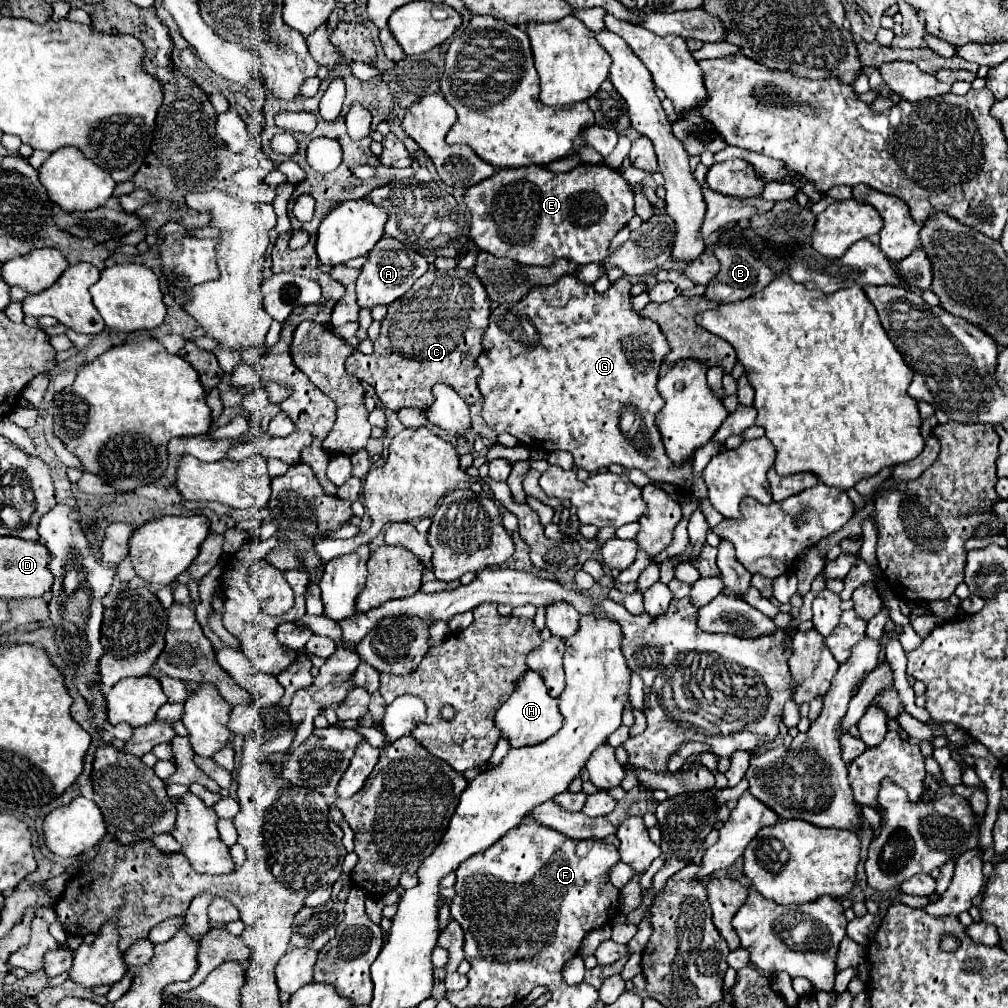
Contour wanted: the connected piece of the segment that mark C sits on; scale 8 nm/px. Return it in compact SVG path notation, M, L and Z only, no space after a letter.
M428 270L406 296L388 306L374 352L354 352L346 360L346 370L368 382L390 410L400 410L402 406L426 410L434 402L430 390L438 382L452 386L466 404L474 404L480 398L476 358L482 352L480 338L488 318L490 298L472 270Z

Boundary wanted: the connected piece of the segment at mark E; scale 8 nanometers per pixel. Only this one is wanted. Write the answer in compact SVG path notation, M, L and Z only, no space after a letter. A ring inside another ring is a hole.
M582 164L582 166L576 166L572 168L570 172L562 172L562 174L554 174L550 170L544 170L540 166L524 166L524 168L500 168L494 176L490 176L488 180L482 180L474 186L470 186L466 192L464 192L464 204L466 208L470 210L472 214L472 220L470 220L470 236L474 240L474 244L492 254L492 256L498 256L498 258L510 258L518 264L526 264L526 266L550 266L554 264L558 258L568 258L576 264L590 264L590 262L602 262L606 260L608 256L608 244L610 240L616 236L618 230L622 230L630 218L634 216L634 192L632 188L626 184L626 180L622 178L622 174L606 164Z

